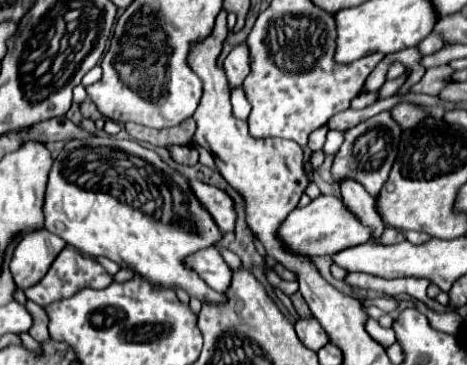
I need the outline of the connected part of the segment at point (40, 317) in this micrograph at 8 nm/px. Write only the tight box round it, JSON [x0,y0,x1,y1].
[25,301,49,343]

